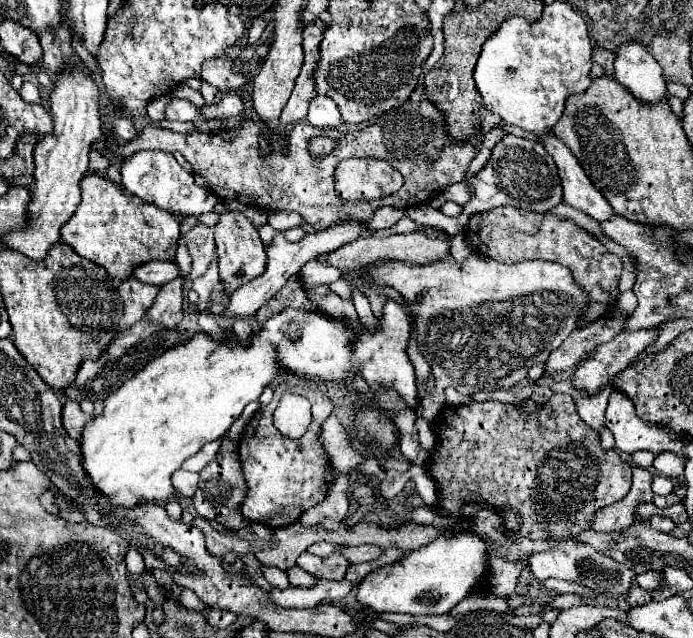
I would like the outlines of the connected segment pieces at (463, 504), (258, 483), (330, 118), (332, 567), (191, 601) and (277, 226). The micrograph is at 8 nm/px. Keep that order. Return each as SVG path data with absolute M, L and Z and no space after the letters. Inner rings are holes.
M553 395L547 401L537 403L533 413L525 413L521 407L485 401L467 403L457 407L445 407L431 421L431 429L437 435L437 455L429 459L431 477L437 483L437 515L475 519L477 511L491 509L495 513L515 511L521 517L519 537L529 539L559 539L575 537L591 527L593 515L623 499L631 489L631 465L619 457L615 451L605 451L599 443L599 435L571 413L567 407L573 399L563 399L563 395Z
M277 383L273 401L265 407L261 407L251 421L247 423L241 439L239 439L239 459L243 465L245 479L249 481L249 493L243 501L243 515L255 523L261 523L265 527L285 527L289 523L295 523L301 513L321 503L329 493L329 455L319 443L321 425L331 415L333 405L325 397L325 393L309 383ZM285 391L299 393L311 401L313 411L313 423L311 429L299 439L285 437L275 425L273 425L273 411L279 405L279 399Z
M319 95L313 97L309 103L307 121L319 129L337 129L343 125L343 119L339 115L335 101L331 101L327 97L319 97Z
M301 553L297 559L297 565L311 573L317 579L327 579L327 581L341 581L347 573L347 567L351 565L349 559L341 553L331 553L327 557L317 557L311 553Z
M183 589L183 591L181 591L179 603L183 603L183 605L189 607L189 609L195 609L195 611L199 611L199 613L203 613L203 611L207 609L207 607L201 603L201 599L199 599L193 591L189 591L189 589Z
M284 211L268 213L267 222L275 231L287 231L287 229L293 229L293 227L299 227L301 223L305 223L298 213Z

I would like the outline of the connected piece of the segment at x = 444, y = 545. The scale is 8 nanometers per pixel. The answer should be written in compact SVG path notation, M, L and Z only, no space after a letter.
M471 531L455 533L449 539L443 539L443 537L435 539L427 547L407 553L401 561L397 561L393 565L379 567L373 573L369 573L357 589L357 601L361 607L370 607L381 613L389 611L389 613L409 613L409 615L443 615L451 607L455 607L461 599L471 595L477 581L489 571L487 547L489 545L479 535L475 535Z

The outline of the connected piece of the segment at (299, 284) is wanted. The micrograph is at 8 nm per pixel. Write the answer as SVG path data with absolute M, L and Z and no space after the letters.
M293 275L285 285L283 289L279 291L279 295L275 295L273 299L269 299L267 305L263 305L255 317L257 317L257 323L259 327L263 327L263 323L273 317L275 313L287 309L287 307L293 307L293 309L303 309L303 311L319 311L321 315L325 313L321 307L317 307L307 295L305 295L305 289L303 289L303 281L299 275Z

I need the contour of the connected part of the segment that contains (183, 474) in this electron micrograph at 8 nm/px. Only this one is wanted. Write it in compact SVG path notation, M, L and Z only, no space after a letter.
M177 471L175 475L173 475L173 485L175 485L175 489L181 493L181 495L185 495L185 497L193 497L195 495L195 491L197 491L197 483L199 483L199 475L195 473L195 475L187 475L187 471Z

